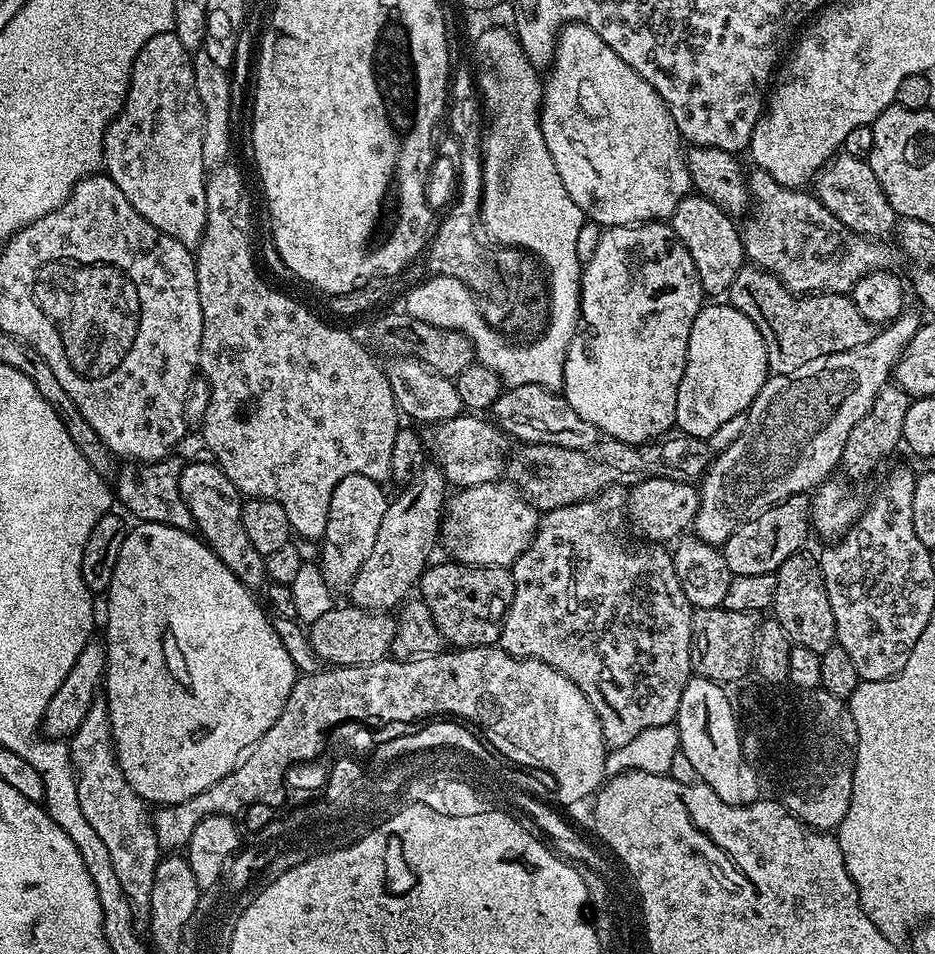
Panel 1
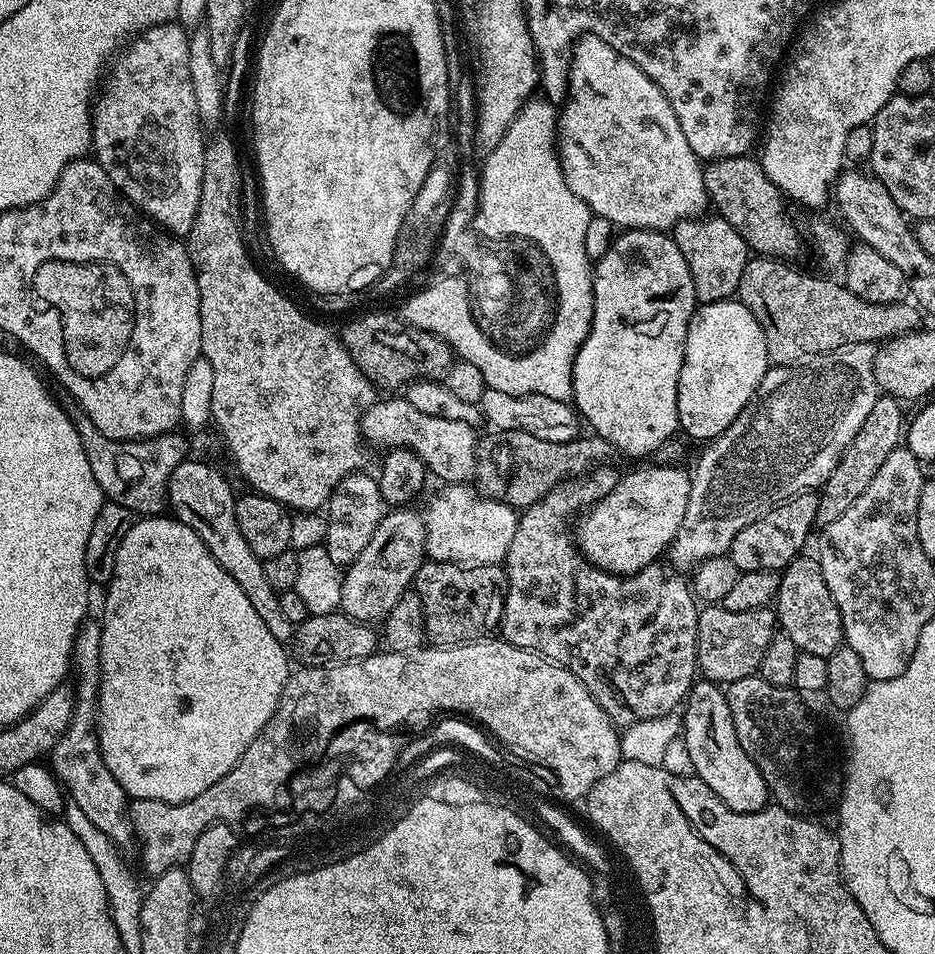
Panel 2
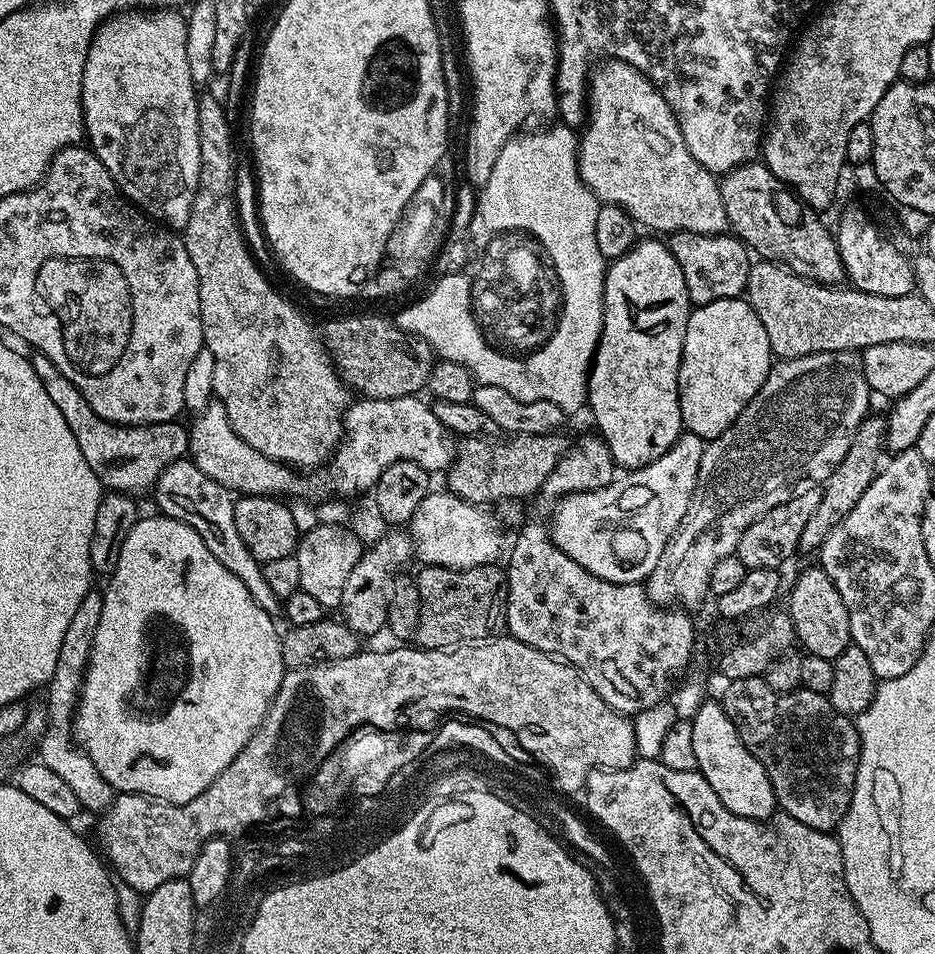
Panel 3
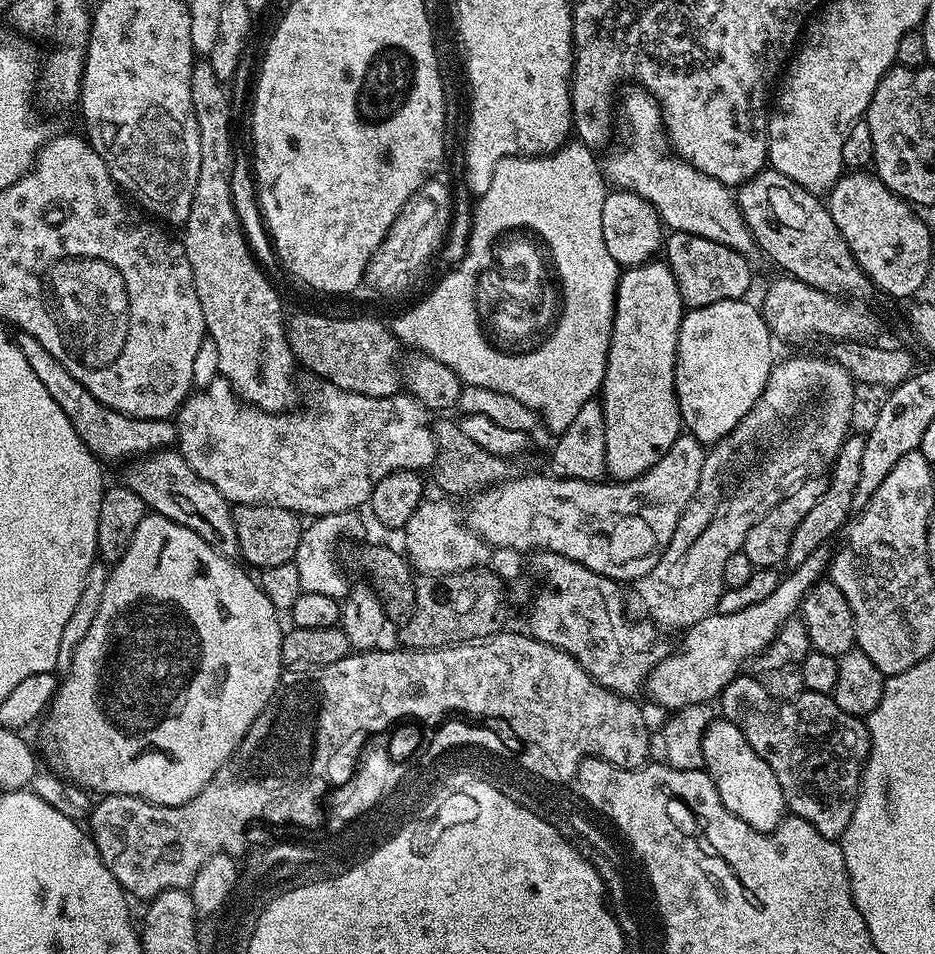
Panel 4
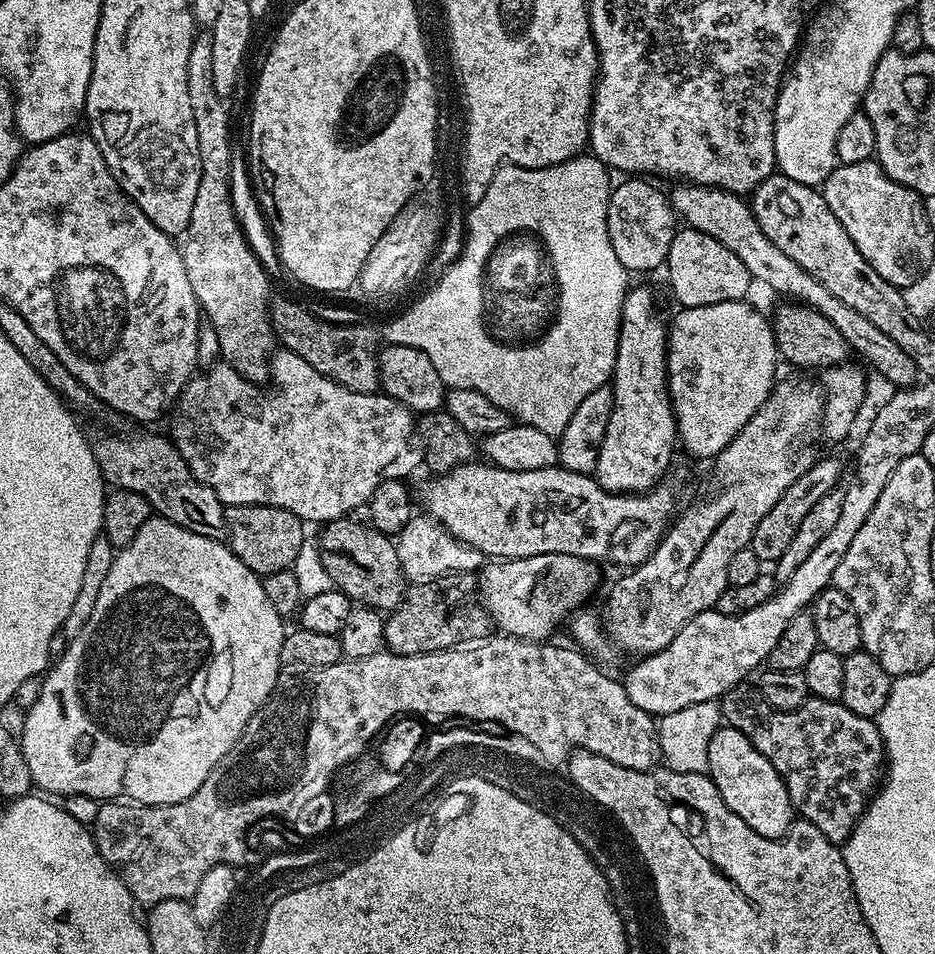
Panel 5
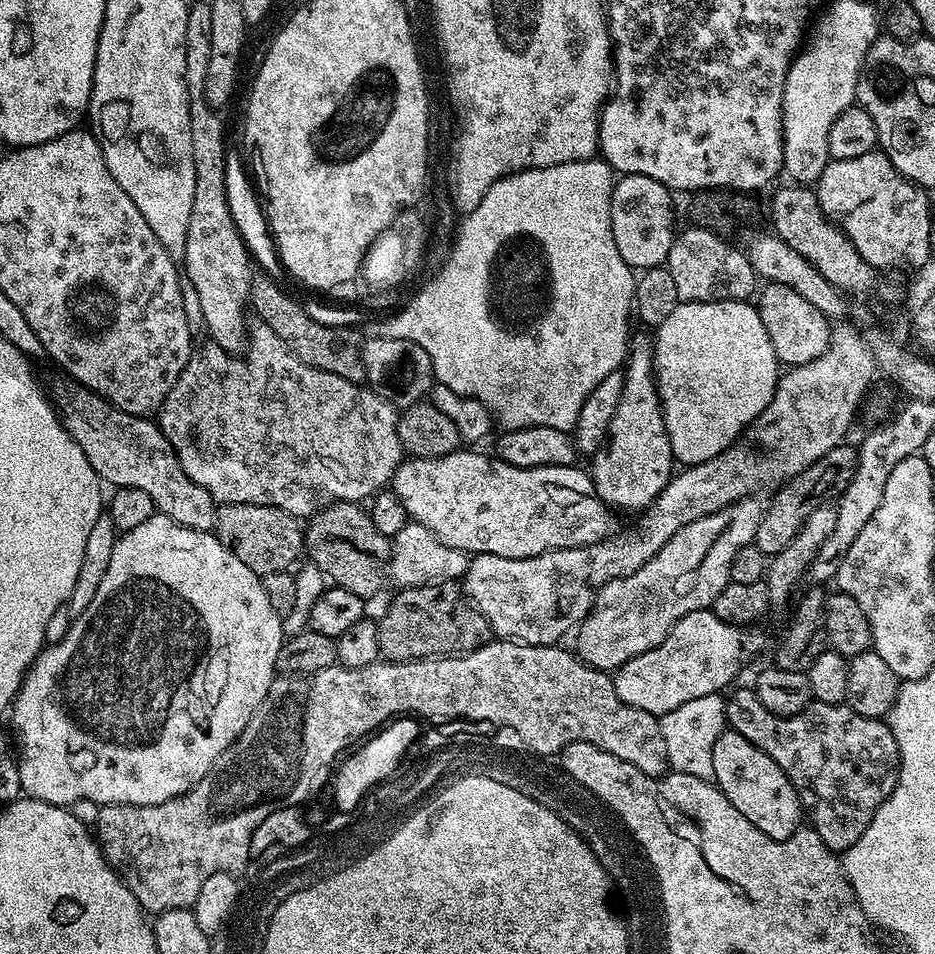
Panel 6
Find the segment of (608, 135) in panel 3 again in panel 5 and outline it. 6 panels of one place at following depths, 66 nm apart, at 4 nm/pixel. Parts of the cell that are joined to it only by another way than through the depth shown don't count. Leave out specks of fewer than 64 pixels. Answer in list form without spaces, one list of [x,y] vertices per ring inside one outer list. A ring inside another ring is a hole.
[[[680,182],[675,186],[677,188],[670,192],[670,201],[676,216],[687,227],[702,234],[710,234],[710,238],[718,238],[718,242],[722,242],[726,250],[734,250],[734,254],[742,258],[742,266],[750,270],[757,285],[765,284],[766,287],[781,292],[784,298],[791,297],[793,301],[814,308],[830,322],[834,322],[834,330],[838,330],[838,334],[846,338],[849,349],[855,355],[857,352],[865,365],[873,364],[890,383],[896,384],[892,386],[897,389],[911,388],[917,383],[918,373],[910,354],[906,354],[906,350],[902,350],[902,346],[898,346],[894,338],[886,338],[886,334],[882,334],[882,330],[878,330],[874,322],[862,318],[858,310],[850,310],[846,302],[834,298],[834,294],[830,294],[830,290],[826,290],[826,286],[822,286],[822,282],[818,282],[812,274],[806,274],[806,270],[802,270],[798,262],[782,254],[782,250],[778,250],[778,246],[774,246],[774,242],[770,242],[770,238],[762,234],[762,226],[758,226],[747,199],[735,192],[723,192],[721,188],[705,188],[703,184]]]

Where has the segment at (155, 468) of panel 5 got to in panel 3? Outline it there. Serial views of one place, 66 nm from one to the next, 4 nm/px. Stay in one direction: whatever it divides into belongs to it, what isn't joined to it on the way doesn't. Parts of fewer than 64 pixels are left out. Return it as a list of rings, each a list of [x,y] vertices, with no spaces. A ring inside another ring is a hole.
[[[185,458],[175,460],[170,466],[166,466],[166,470],[162,470],[154,489],[155,496],[156,504],[160,507],[157,509],[163,515],[174,518],[197,532],[202,542],[206,542],[210,554],[214,554],[214,558],[218,558],[218,562],[222,562],[222,566],[226,566],[226,570],[230,570],[230,574],[234,574],[238,582],[242,582],[242,586],[250,590],[250,598],[254,598],[254,602],[258,602],[258,606],[262,606],[266,614],[273,618],[281,615],[282,601],[266,583],[261,561],[256,560],[250,550],[246,550],[246,542],[242,542],[238,526],[234,526],[233,493],[214,482],[214,478],[206,478],[206,474],[202,474],[202,470],[198,470],[191,459]]]

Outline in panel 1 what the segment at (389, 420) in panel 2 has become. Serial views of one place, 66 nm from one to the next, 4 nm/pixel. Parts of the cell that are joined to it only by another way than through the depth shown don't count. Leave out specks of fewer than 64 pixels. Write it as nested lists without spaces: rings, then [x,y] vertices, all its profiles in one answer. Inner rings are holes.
[[[461,414],[453,420],[443,420],[431,429],[430,452],[449,485],[457,489],[473,488],[491,480],[499,481],[505,475],[510,459],[509,437],[495,423],[476,414]]]

